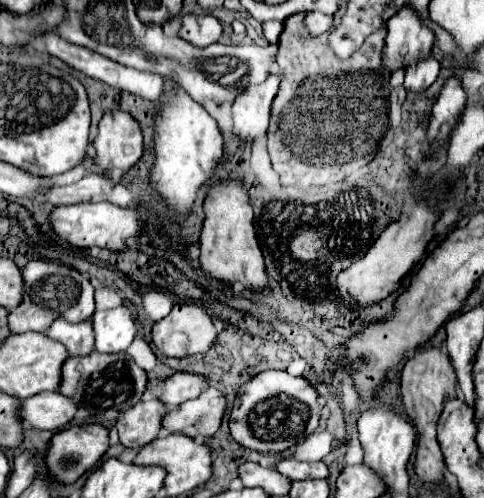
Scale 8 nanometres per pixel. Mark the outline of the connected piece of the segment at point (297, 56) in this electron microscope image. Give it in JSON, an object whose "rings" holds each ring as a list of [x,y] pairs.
{"rings":[[[293,14],[283,22],[277,52],[277,64],[283,72],[283,80],[271,104],[271,124],[267,130],[267,152],[271,156],[273,170],[279,174],[281,184],[297,188],[323,186],[327,182],[343,180],[375,158],[377,146],[389,124],[387,104],[391,78],[391,72],[383,66],[387,28],[379,28],[379,32],[373,32],[363,42],[359,52],[355,52],[355,56],[343,60],[339,56],[333,56],[331,46],[327,44],[329,33],[311,38],[303,26],[303,18],[305,14]]]}

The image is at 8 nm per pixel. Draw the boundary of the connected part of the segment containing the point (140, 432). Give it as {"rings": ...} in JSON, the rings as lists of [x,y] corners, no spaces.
{"rings":[[[159,400],[139,402],[131,410],[117,416],[115,430],[119,432],[119,442],[127,448],[143,448],[155,440],[163,428],[163,416],[167,406]]]}

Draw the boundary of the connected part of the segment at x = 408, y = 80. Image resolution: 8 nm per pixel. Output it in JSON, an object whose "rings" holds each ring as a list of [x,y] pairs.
{"rings":[[[433,56],[417,60],[415,64],[409,64],[405,68],[405,88],[415,92],[427,90],[437,80],[439,70],[441,70],[441,64]]]}

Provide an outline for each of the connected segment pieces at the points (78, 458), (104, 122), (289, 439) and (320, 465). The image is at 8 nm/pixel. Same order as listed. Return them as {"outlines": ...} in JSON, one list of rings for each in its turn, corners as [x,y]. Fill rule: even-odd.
{"outlines":[[[[85,424],[85,426],[71,426],[63,432],[57,432],[51,440],[51,448],[47,454],[47,466],[49,472],[59,480],[59,482],[75,482],[81,474],[91,470],[101,456],[109,448],[109,430],[101,424]]],[[[107,110],[99,122],[99,134],[93,140],[93,146],[97,150],[95,162],[103,166],[105,170],[129,170],[143,154],[143,132],[139,122],[129,114],[129,112],[113,112]]],[[[267,370],[241,388],[229,418],[229,430],[231,436],[245,448],[257,452],[283,452],[317,430],[319,412],[319,392],[307,378],[291,376],[285,370]]],[[[295,458],[279,460],[275,468],[281,474],[289,476],[291,480],[307,480],[309,472],[329,472],[325,462],[301,462],[301,460],[295,460]]]]}

